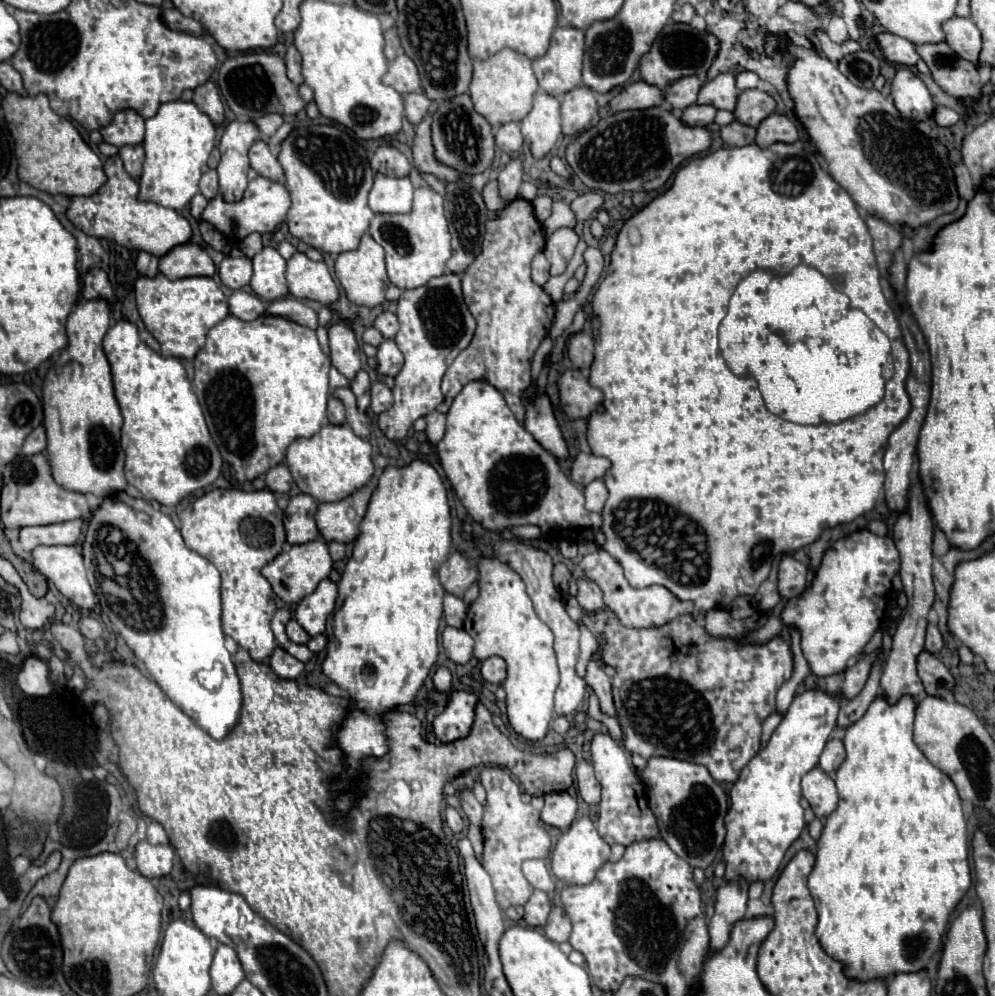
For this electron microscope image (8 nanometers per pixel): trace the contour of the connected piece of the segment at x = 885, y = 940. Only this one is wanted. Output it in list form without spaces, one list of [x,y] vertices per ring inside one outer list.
[[[902,696],[898,704],[890,706],[884,698],[876,698],[866,714],[854,722],[846,734],[844,734],[844,746],[846,746],[846,760],[836,772],[836,788],[840,794],[838,808],[826,818],[822,836],[816,844],[816,864],[810,872],[808,890],[814,898],[816,910],[818,910],[818,928],[816,936],[820,940],[820,946],[828,956],[844,964],[844,976],[852,980],[878,980],[878,978],[890,978],[896,972],[922,972],[928,968],[928,962],[934,958],[934,954],[942,946],[942,934],[946,930],[946,924],[950,920],[952,910],[962,900],[970,886],[970,866],[968,866],[968,834],[966,834],[966,820],[962,812],[962,802],[956,792],[954,782],[940,772],[936,766],[928,762],[928,758],[920,752],[920,748],[912,740],[912,724],[914,724],[914,710],[916,702],[910,696]]]

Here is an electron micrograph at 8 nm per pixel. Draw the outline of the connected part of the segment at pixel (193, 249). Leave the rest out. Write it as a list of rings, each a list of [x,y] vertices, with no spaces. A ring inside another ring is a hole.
[[[190,242],[162,256],[160,272],[168,276],[168,280],[180,280],[180,276],[214,276],[216,268],[204,250]]]

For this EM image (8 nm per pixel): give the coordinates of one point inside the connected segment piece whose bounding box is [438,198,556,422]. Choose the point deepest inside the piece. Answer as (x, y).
(512, 314)

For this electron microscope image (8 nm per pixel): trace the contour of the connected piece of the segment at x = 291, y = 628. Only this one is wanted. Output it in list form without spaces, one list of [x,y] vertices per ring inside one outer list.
[[[294,618],[286,624],[286,634],[294,644],[308,644],[308,640],[310,640],[310,636],[304,632],[304,628]]]

